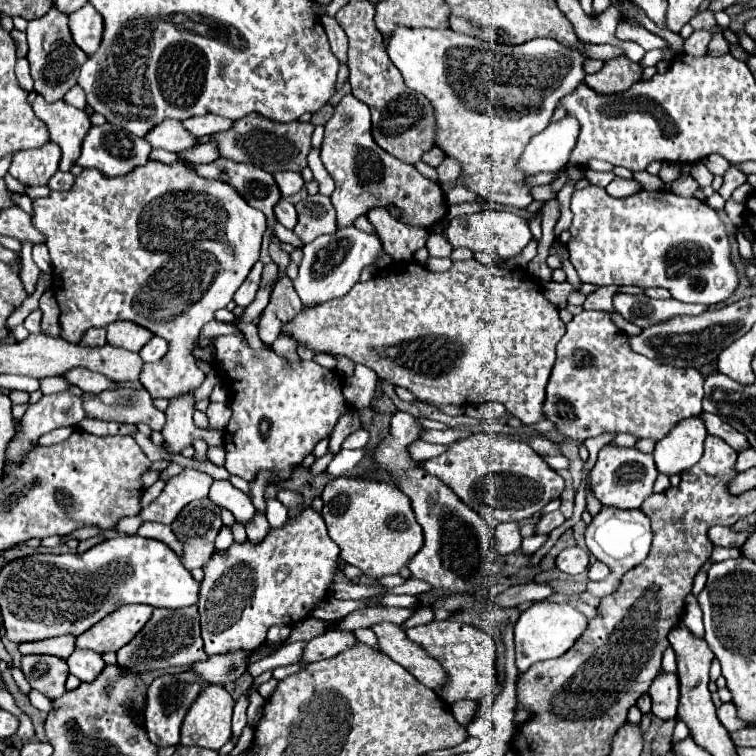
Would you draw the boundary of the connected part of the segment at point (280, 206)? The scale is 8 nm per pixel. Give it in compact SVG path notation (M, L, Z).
M279 200L277 206L275 206L275 216L277 216L277 220L279 220L285 228L293 230L293 226L295 226L295 222L297 222L297 212L295 212L295 206L293 206L291 202Z

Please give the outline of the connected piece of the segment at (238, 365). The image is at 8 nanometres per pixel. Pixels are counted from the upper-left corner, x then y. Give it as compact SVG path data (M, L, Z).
M243 332L233 335L223 335L214 338L205 338L199 342L199 346L209 346L213 343L215 349L215 368L219 372L219 378L223 386L231 392L231 422L225 428L223 442L227 452L225 468L229 474L237 474L245 480L253 480L257 470L261 468L273 468L279 472L279 476L273 482L281 482L291 476L289 466L299 464L323 438L331 436L337 420L351 410L351 404L343 396L343 382L337 370L323 368L315 360L297 360L291 362L287 358L281 358L273 346L263 344L261 350L253 350L247 342L247 336Z

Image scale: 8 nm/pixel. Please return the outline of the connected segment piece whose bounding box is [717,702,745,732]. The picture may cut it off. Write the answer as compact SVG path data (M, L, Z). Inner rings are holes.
M725 702L719 710L717 710L717 716L719 716L719 722L729 730L729 732L735 732L739 728L745 728L743 722L739 722L737 714L735 714L735 704L733 702Z

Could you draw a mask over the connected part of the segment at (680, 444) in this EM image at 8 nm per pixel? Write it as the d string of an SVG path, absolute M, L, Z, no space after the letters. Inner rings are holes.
M699 416L679 422L663 440L655 444L653 458L659 474L675 476L695 466L703 456L703 440L707 430Z

